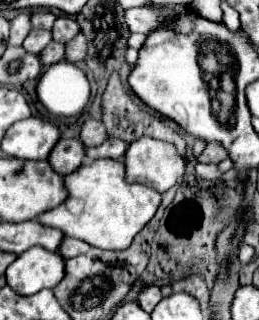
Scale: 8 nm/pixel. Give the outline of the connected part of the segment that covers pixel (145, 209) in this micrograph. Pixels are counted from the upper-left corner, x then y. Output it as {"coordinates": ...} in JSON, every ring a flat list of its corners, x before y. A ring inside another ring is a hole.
{"coordinates":[[87,160,73,174,65,176,69,198,57,208,39,216,39,222,59,228,65,236,85,240,95,248,125,250,143,226,155,216,161,194,145,184,129,184,125,180,125,164,121,160]]}

